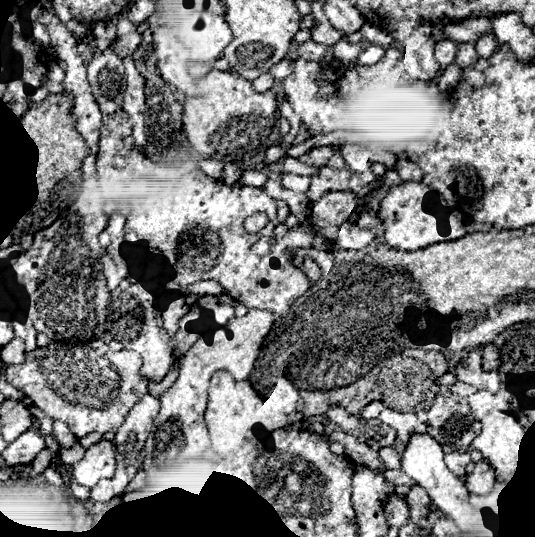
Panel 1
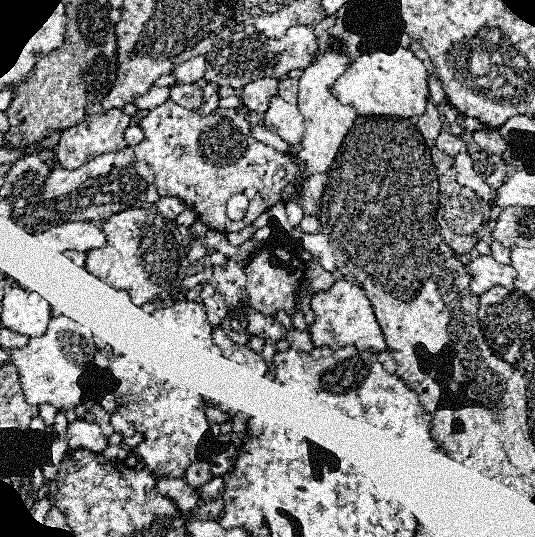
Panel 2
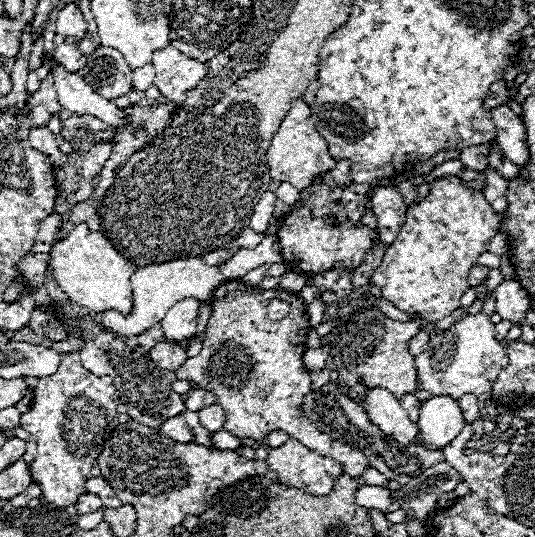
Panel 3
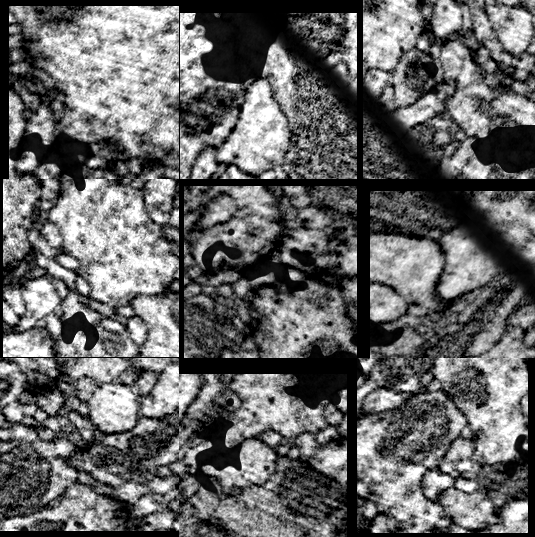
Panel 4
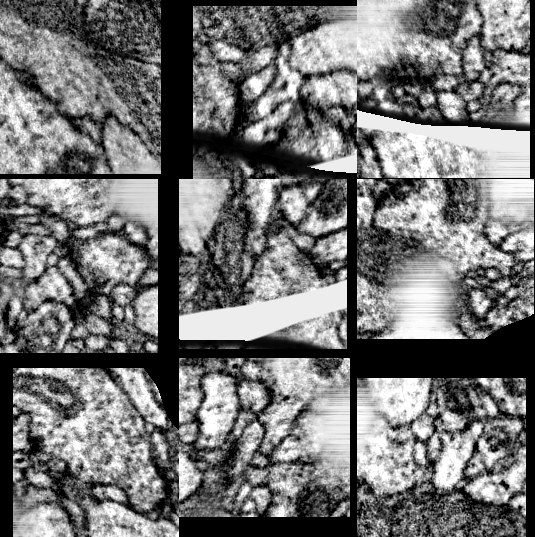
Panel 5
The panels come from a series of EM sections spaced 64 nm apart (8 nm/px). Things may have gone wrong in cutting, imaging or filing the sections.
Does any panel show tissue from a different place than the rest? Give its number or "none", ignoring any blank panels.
none

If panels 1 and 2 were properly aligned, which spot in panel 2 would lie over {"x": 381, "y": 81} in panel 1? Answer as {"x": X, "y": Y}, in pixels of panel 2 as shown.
{"x": 169, "y": 430}

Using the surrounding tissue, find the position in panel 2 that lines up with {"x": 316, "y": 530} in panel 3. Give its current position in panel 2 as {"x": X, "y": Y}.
{"x": 34, "y": 110}

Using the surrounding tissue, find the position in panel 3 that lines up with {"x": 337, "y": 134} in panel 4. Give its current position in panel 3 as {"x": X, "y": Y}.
{"x": 224, "y": 152}

